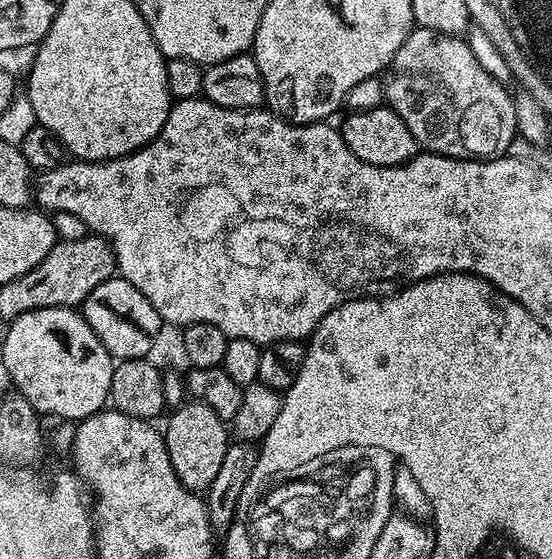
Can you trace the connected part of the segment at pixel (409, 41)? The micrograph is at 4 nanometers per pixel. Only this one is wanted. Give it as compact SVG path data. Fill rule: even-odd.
M413 27L412 32L402 42L394 54L390 65L392 77L386 80L386 104L406 122L406 130L414 134L417 145L423 151L436 152L440 156L458 156L487 160L503 156L509 151L512 139L518 133L515 122L515 102L513 93L505 85L499 84L478 64L478 58L470 50L467 39L447 36L429 28Z

